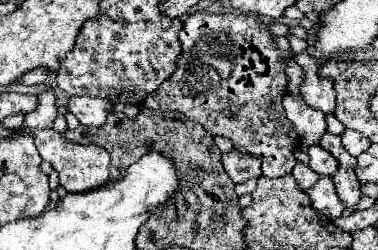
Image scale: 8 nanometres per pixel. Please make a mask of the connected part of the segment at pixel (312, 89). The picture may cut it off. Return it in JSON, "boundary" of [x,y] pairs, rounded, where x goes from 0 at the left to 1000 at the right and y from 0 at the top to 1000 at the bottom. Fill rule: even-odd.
{"boundary":[[[778,212],[778,228],[810,292],[804,332],[794,348],[804,404],[831,436],[852,436],[857,452],[884,452],[889,372],[884,372],[873,324],[852,324],[852,308],[841,308],[841,260],[852,244],[815,212]]]}

